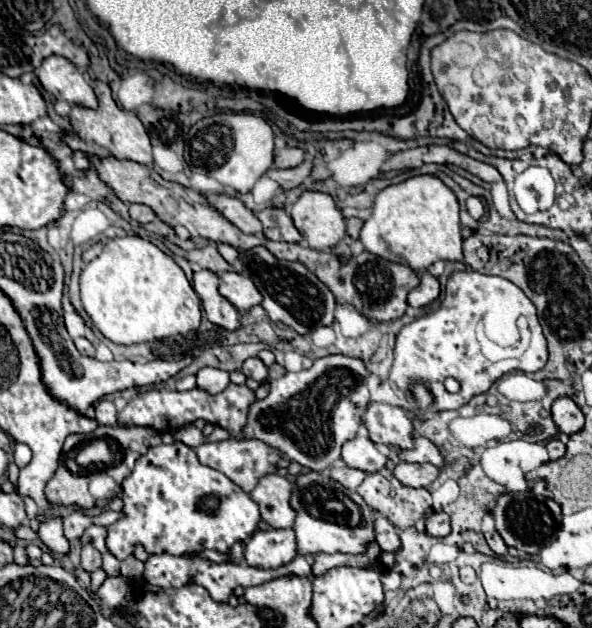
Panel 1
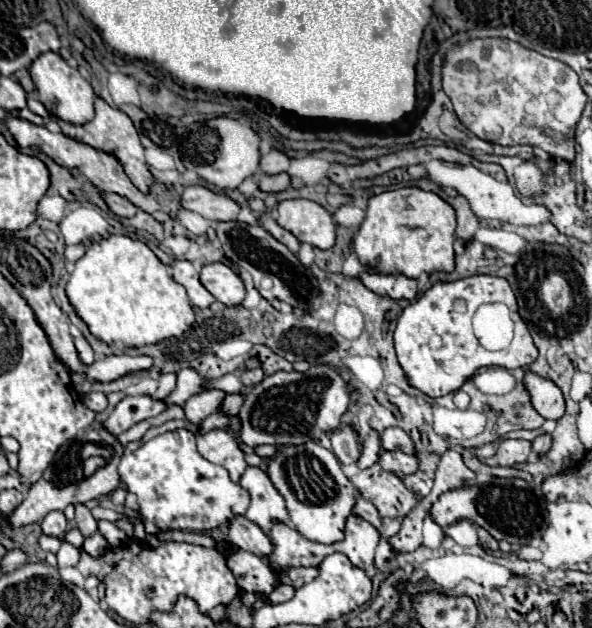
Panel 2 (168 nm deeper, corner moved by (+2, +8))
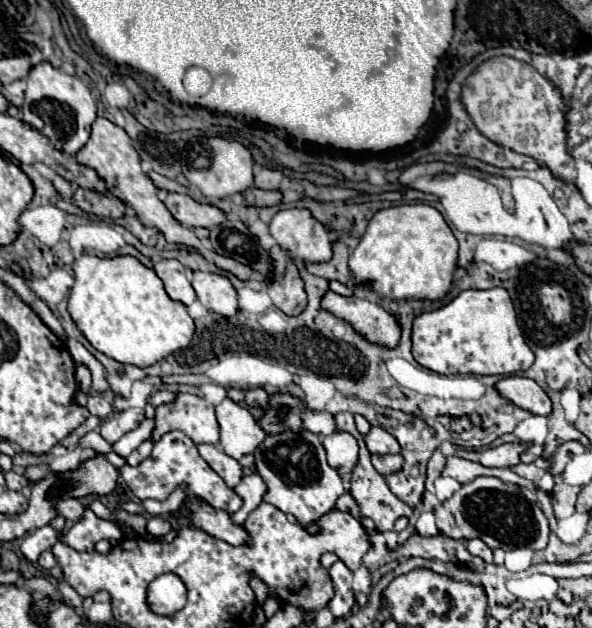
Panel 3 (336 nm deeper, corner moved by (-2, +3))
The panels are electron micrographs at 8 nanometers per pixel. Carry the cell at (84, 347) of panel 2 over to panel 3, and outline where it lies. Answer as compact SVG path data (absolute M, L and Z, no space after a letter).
M76 365L76 383L78 383L78 391L76 391L76 401L80 405L86 403L88 391L90 391L90 369L86 365Z

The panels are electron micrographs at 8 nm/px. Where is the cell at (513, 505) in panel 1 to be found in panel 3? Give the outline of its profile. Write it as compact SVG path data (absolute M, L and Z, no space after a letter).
M478 477L460 487L450 499L446 499L436 511L438 529L454 539L482 539L490 549L516 549L516 547L532 547L544 549L548 545L548 519L538 507L538 503L528 501L518 485L510 485L500 481L498 477Z

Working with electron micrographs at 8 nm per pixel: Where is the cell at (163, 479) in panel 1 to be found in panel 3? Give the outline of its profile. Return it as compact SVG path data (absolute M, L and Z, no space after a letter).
M170 431L166 435L160 437L160 441L154 445L152 453L148 459L144 459L140 465L132 467L132 465L124 465L120 469L122 479L126 481L128 489L138 497L138 499L156 499L156 501L164 501L170 497L172 491L176 491L180 485L186 487L186 495L180 503L180 509L172 511L172 517L188 517L190 515L190 507L188 507L188 499L200 499L208 505L212 505L214 509L224 509L228 513L236 513L242 507L242 499L234 493L234 489L230 489L224 479L200 457L196 443L186 437L186 433L182 431Z

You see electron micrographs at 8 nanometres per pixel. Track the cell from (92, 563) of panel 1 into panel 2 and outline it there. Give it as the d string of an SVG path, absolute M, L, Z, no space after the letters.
M74 504L74 518L76 518L76 522L78 522L78 528L80 528L80 532L84 534L84 536L90 536L92 532L96 532L96 520L94 520L94 516L92 516L92 512L90 512L90 508L86 506L86 504Z

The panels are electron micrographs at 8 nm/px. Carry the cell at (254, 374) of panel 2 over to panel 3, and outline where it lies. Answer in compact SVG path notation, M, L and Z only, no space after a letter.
M256 387L256 389L248 389L246 391L246 403L248 405L258 405L258 407L262 407L264 403L266 403L266 399L268 399L268 393L262 389L262 387Z

